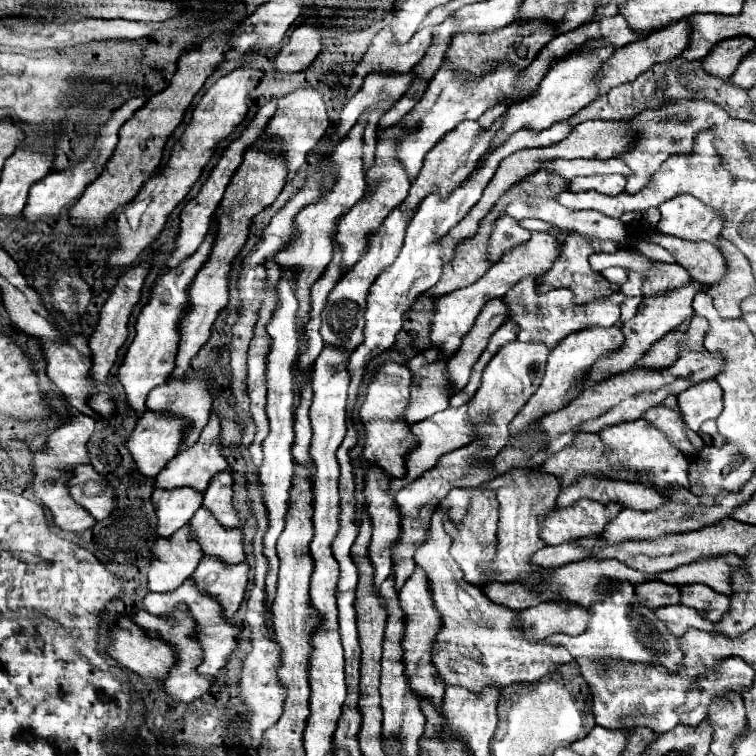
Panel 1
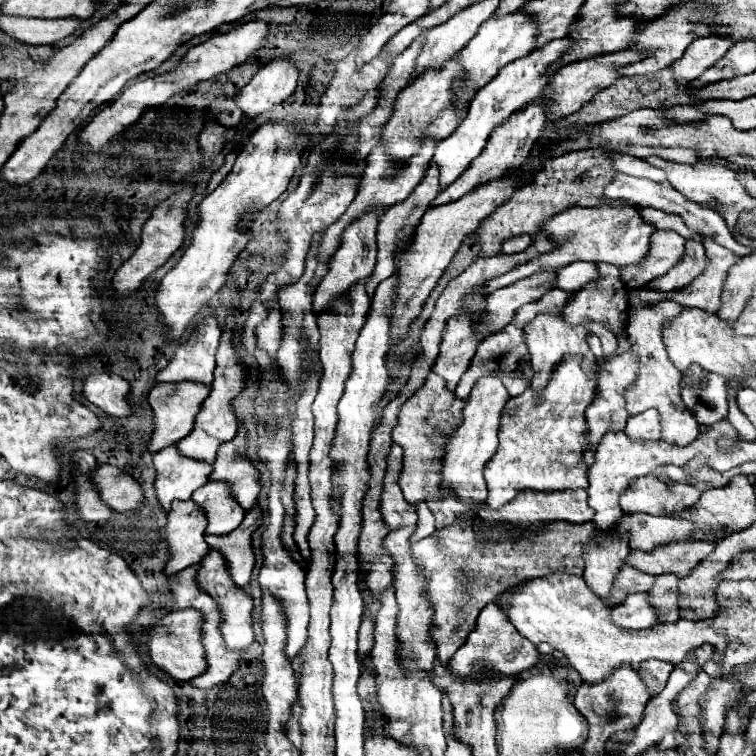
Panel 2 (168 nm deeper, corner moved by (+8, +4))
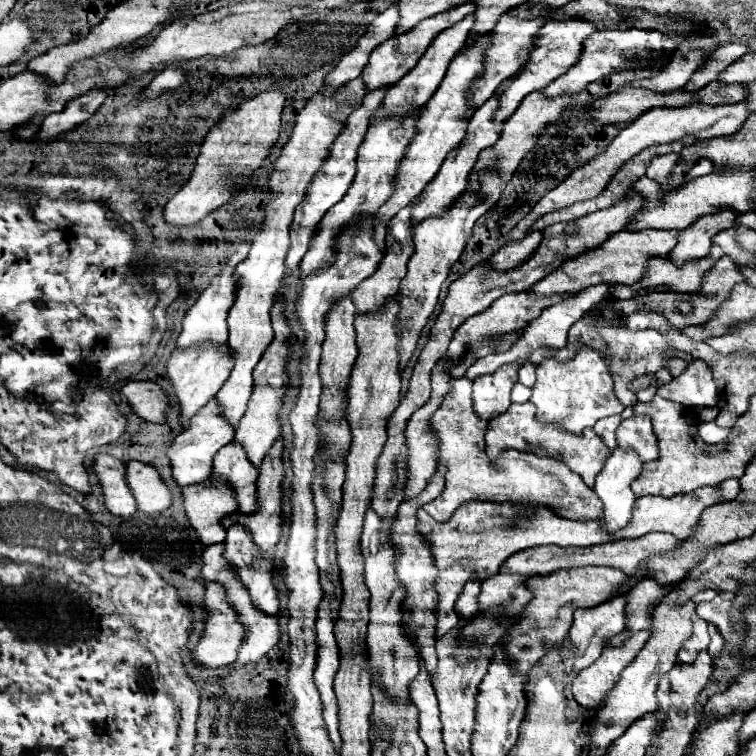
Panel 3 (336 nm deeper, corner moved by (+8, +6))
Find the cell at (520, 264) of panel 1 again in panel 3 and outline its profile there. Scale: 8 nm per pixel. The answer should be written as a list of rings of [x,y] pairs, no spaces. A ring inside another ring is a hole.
[[[722,170],[722,172],[712,172],[702,178],[694,178],[688,184],[684,184],[678,192],[670,192],[670,196],[660,198],[660,184],[650,180],[648,176],[642,176],[632,190],[640,192],[644,196],[644,206],[642,210],[632,216],[630,224],[626,226],[628,230],[646,230],[646,228],[660,228],[660,230],[686,230],[698,216],[706,216],[710,212],[718,212],[724,206],[732,208],[738,214],[750,212],[754,208],[752,202],[752,190],[754,190],[754,172],[748,170]]]

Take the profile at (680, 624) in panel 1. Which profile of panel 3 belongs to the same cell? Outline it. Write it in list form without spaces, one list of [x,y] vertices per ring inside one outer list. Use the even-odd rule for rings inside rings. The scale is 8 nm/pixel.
[[[624,596],[606,600],[594,608],[578,608],[570,628],[570,638],[576,648],[574,672],[588,668],[604,650],[602,644],[624,630]]]

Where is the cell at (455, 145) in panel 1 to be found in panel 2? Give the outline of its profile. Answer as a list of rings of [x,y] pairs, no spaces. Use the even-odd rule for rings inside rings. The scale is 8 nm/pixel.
[[[430,162],[424,178],[418,182],[414,192],[406,200],[388,206],[388,210],[382,214],[382,218],[378,218],[378,262],[372,272],[374,278],[370,278],[370,290],[374,290],[374,286],[378,286],[378,282],[382,282],[382,278],[388,278],[390,274],[394,274],[394,250],[398,250],[398,246],[402,246],[402,238],[406,238],[406,234],[410,234],[410,226],[418,226],[420,218],[430,208],[432,200],[438,196],[440,190],[442,188],[438,182],[438,166],[436,166],[436,162]]]

